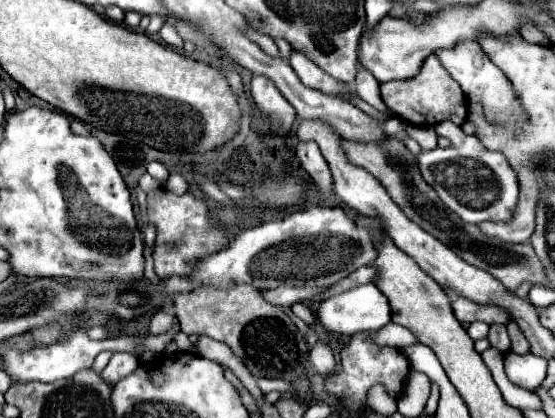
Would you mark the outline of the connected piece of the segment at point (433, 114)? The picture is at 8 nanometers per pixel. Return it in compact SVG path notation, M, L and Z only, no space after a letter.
M436 55L426 57L420 75L416 75L414 79L384 83L380 85L380 91L382 91L382 101L388 105L388 109L412 125L436 125L442 121L452 121L456 125L462 125L468 117L468 103L462 89L450 77L444 65L436 59Z

